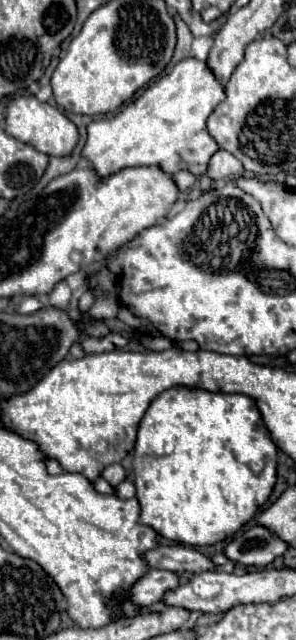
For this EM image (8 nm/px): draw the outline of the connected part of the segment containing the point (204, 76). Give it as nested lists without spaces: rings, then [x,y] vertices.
[[[193,57],[183,59],[171,73],[149,85],[113,119],[105,117],[89,123],[83,157],[91,161],[101,177],[135,165],[159,165],[169,175],[181,169],[205,175],[209,157],[219,149],[207,133],[205,119],[223,99],[225,85],[213,77],[213,69],[209,69],[207,61]]]

